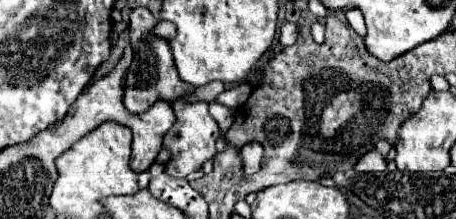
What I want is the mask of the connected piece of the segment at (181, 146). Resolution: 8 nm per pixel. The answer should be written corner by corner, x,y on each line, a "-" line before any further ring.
174,103
176,123
170,127
170,131
164,135
164,149
170,151
170,159
166,163
166,173
174,179
184,179
188,173
198,171
204,161
212,159
216,155
216,143
220,139
220,127
208,113
208,103

